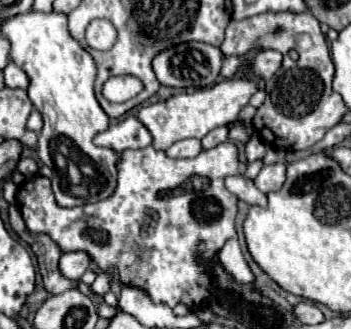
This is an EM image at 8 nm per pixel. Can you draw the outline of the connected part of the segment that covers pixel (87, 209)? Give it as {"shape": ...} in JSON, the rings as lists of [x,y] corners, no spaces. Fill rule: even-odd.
{"shape":[[[227,141],[209,151],[201,151],[193,159],[171,159],[165,155],[165,151],[157,151],[151,145],[135,151],[127,149],[121,153],[117,169],[117,191],[111,197],[97,201],[95,205],[81,207],[59,207],[47,177],[35,177],[31,181],[25,181],[19,187],[17,205],[21,209],[27,229],[31,233],[47,233],[63,251],[87,251],[105,271],[117,271],[117,279],[121,285],[135,285],[147,291],[155,303],[167,303],[169,307],[175,307],[181,301],[193,311],[205,307],[209,299],[211,281],[209,275],[205,275],[205,267],[195,261],[193,253],[197,247],[219,251],[229,237],[237,237],[237,197],[231,195],[225,187],[225,177],[241,173],[237,145]]]}

